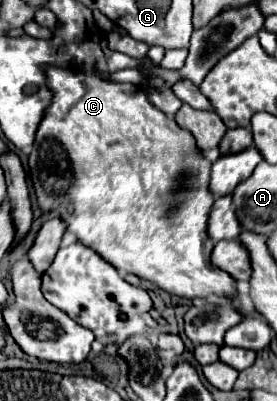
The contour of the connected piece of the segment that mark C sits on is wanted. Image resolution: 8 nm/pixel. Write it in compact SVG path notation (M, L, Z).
M47 67L47 83L49 87L55 91L55 99L51 103L51 107L45 111L43 123L39 125L31 155L29 155L29 169L31 169L31 181L37 193L37 201L41 211L47 211L47 203L55 203L59 209L59 217L67 223L67 229L73 231L81 243L95 247L95 251L99 251L99 255L103 255L103 259L107 259L113 267L117 267L119 271L125 273L133 273L141 279L147 279L151 283L155 283L159 289L177 295L177 297L185 297L185 299L207 299L209 295L217 295L217 297L237 297L237 287L235 287L235 279L225 273L223 269L215 267L211 263L211 251L215 247L213 239L207 233L207 223L209 223L209 213L213 207L213 195L209 191L209 175L211 175L211 161L207 161L195 139L191 137L191 133L183 131L173 119L169 119L165 113L161 113L155 105L151 105L151 101L147 99L145 91L139 85L133 83L111 83L111 81L103 81L99 77L91 77L91 75L83 75L77 73L73 69L59 69L59 67Z

